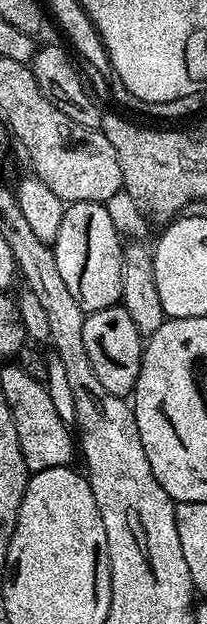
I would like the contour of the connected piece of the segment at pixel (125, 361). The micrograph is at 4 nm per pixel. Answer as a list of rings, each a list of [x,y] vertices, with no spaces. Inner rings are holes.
[[[116,306],[90,313],[83,321],[83,337],[85,354],[89,354],[89,362],[93,362],[93,374],[97,374],[101,386],[105,386],[105,390],[114,396],[130,397],[135,391],[141,370],[145,340],[139,335],[129,311],[125,307]]]

